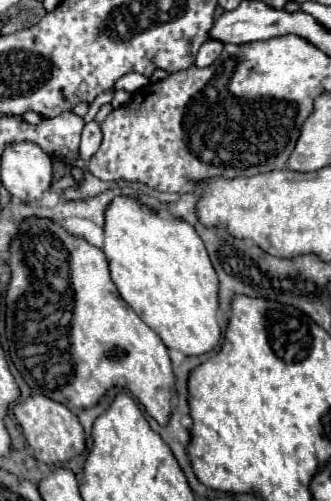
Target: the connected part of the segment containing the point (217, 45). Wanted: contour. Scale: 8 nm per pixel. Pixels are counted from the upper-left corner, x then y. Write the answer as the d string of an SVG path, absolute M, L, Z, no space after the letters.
M215 39L205 41L201 45L201 49L199 49L199 53L197 53L195 67L209 67L221 55L221 49L223 49L223 43L221 41L215 41Z

